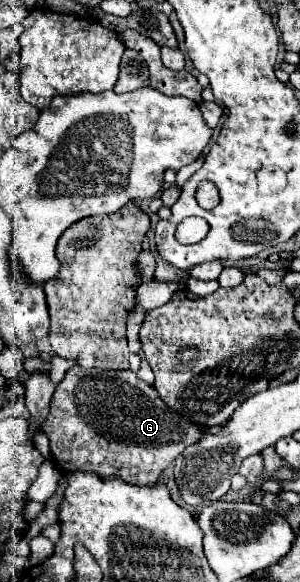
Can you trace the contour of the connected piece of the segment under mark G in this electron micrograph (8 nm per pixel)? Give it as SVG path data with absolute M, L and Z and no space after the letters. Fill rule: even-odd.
M75 366L67 370L65 378L59 382L53 398L49 416L43 424L43 432L49 438L51 454L55 454L55 466L69 474L71 470L95 470L99 476L119 474L127 482L137 482L139 486L155 484L161 472L171 466L187 446L203 438L203 426L197 426L175 410L171 410L157 394L153 386L143 382L131 370L99 370Z

